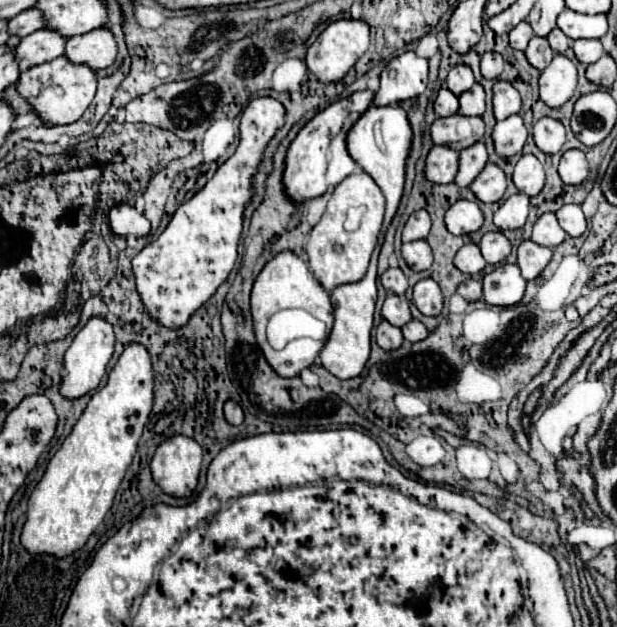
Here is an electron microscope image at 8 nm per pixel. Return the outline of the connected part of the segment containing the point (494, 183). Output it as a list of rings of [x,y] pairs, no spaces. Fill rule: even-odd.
[[[488,162],[468,188],[480,202],[498,202],[506,190],[506,176],[498,166]]]

